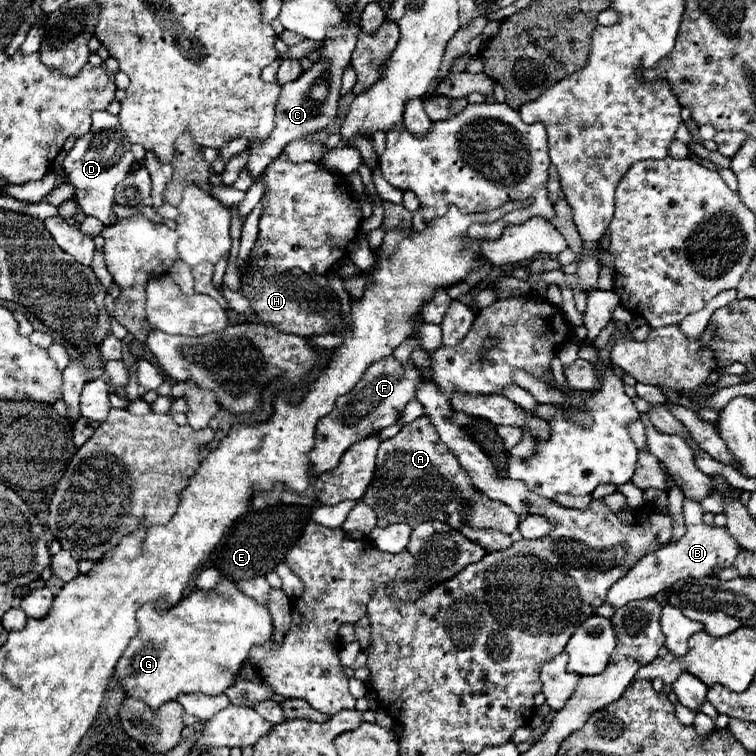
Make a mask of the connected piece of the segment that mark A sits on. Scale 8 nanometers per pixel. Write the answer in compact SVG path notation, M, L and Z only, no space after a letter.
M417 418L411 424L405 424L397 436L383 440L379 450L377 450L377 470L375 470L375 478L371 482L371 486L367 488L363 502L367 502L379 518L389 518L391 522L405 522L411 528L415 528L421 522L427 520L447 520L447 510L461 510L463 508L463 500L455 500L453 496L467 496L467 500L471 502L471 512L469 512L469 522L471 528L475 529L495 529L511 534L517 526L519 526L519 516L503 502L495 502L489 500L483 492L477 492L477 488L471 484L471 480L467 480L467 474L459 468L459 462L455 460L455 454L447 448L447 444L443 444L439 440L439 434L435 432L435 426L425 418Z

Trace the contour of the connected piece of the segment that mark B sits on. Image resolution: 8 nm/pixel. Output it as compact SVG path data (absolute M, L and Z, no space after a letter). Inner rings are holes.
M685 498L683 500L683 512L685 512L685 526L687 534L677 542L669 546L661 546L657 552L643 556L623 580L615 582L607 594L607 602L611 602L615 608L621 608L629 600L639 600L639 598L653 598L655 594L663 592L665 588L671 588L675 580L681 580L685 576L709 576L713 570L719 566L731 566L737 552L739 544L735 544L733 536L727 532L727 528L717 528L717 526L705 526L701 524L701 504L697 500Z

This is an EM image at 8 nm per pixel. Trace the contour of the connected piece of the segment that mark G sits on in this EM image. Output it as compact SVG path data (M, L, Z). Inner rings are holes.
M221 578L213 590L195 588L167 612L145 604L137 620L139 634L117 662L115 676L127 696L143 700L153 710L179 694L223 694L235 682L249 650L265 644L273 634L269 608L245 596L227 578Z

